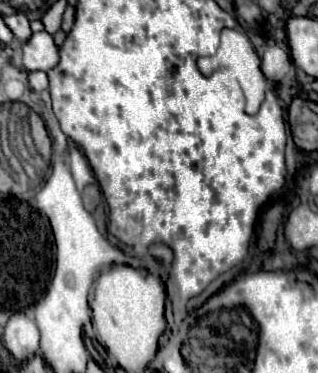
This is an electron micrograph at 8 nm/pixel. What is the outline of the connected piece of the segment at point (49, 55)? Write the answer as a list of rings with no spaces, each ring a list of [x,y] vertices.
[[[34,33],[26,47],[22,49],[24,49],[22,65],[28,71],[50,71],[60,59],[58,47],[54,45],[52,35],[48,33]]]

